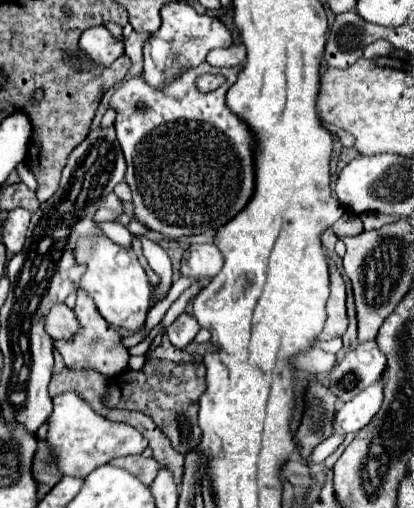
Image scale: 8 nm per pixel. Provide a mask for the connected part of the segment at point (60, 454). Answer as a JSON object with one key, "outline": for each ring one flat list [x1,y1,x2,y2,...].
{"outline":[[62,392,52,398,54,412,50,416,50,430,46,442,54,454,56,466,62,476,86,478,94,468,108,464,114,458,142,454,148,446,148,440,132,426,112,422,96,414,76,392]]}

